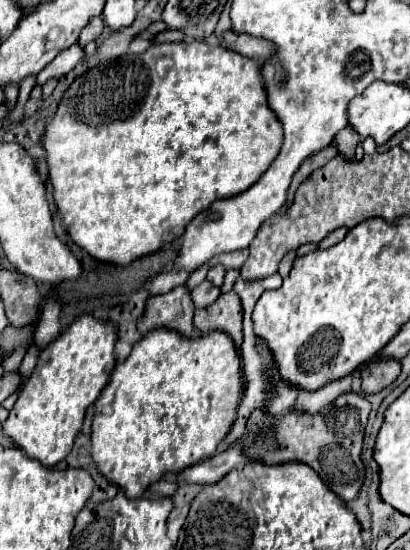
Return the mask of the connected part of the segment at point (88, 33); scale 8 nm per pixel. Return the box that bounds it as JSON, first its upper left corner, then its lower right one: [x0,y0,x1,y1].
[79,16,105,48]

